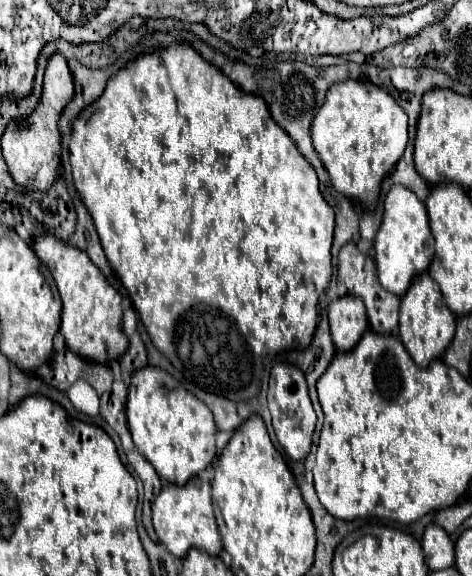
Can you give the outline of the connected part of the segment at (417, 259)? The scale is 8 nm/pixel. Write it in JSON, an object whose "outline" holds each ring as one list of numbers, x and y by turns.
{"outline":[[396,184,390,188,384,200,384,216,380,222,380,228,374,238,374,258,376,258,376,270,378,280,384,290,402,296,406,292,406,286,410,286,410,278,414,274,420,274,422,270,428,270,432,252,434,252,434,238,428,228,428,214,426,206,418,196,404,186]]}

